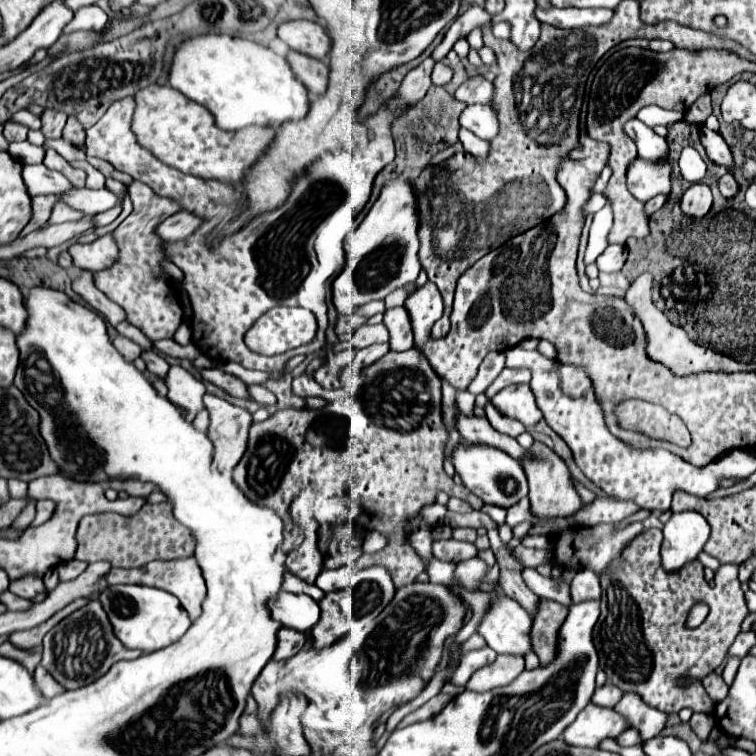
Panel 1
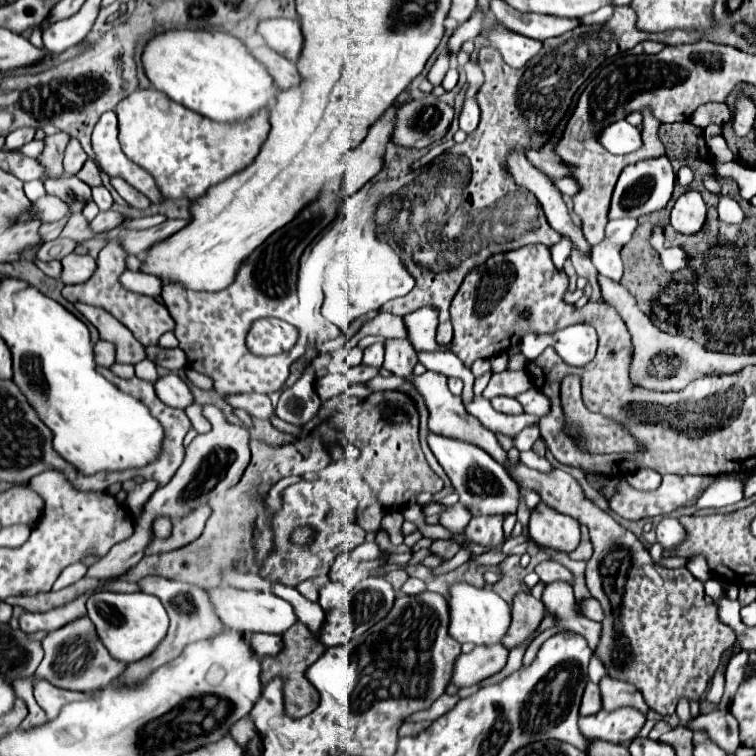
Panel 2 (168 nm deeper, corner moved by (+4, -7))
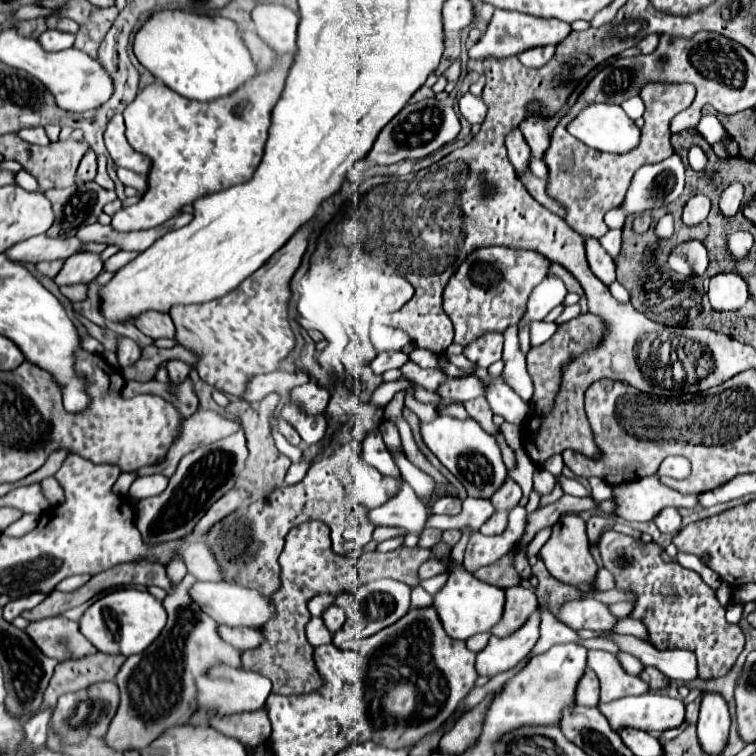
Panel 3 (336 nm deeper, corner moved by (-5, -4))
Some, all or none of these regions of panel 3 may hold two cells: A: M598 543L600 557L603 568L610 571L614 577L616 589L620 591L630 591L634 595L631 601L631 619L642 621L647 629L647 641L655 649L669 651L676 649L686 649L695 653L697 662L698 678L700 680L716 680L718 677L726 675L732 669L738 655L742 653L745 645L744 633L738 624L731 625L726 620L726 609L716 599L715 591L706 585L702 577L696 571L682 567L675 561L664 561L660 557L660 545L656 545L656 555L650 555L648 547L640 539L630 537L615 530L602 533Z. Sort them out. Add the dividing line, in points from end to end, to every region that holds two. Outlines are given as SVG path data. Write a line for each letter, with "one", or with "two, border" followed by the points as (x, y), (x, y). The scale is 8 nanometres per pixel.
A: one

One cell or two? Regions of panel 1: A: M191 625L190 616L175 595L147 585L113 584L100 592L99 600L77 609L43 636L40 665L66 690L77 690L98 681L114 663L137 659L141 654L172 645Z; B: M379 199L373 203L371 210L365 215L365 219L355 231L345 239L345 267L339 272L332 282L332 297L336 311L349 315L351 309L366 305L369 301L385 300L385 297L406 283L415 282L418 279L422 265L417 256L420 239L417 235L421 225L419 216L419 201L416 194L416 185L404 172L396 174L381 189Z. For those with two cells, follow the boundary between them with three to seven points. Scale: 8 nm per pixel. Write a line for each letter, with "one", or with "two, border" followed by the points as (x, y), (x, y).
A: two, border (99, 600), (114, 634), (128, 648), (137, 649), (142, 653)
B: one

